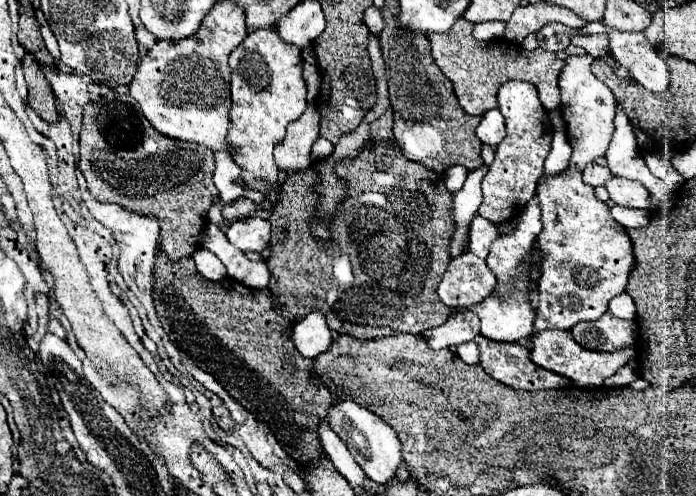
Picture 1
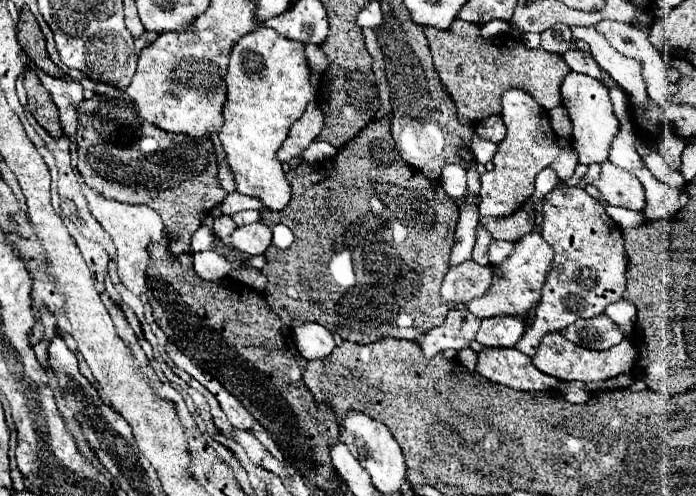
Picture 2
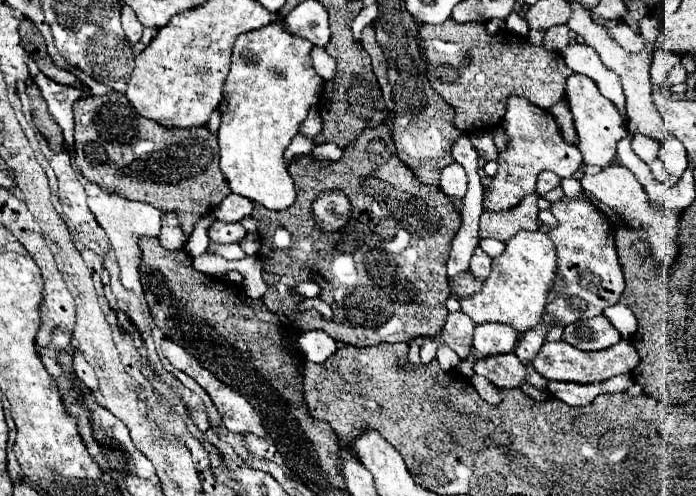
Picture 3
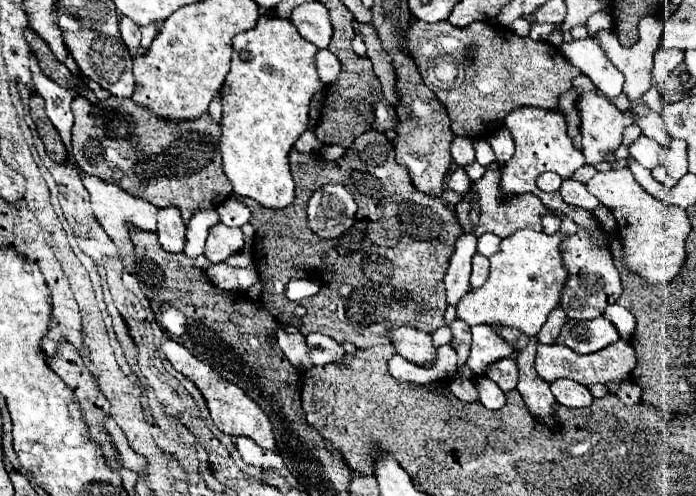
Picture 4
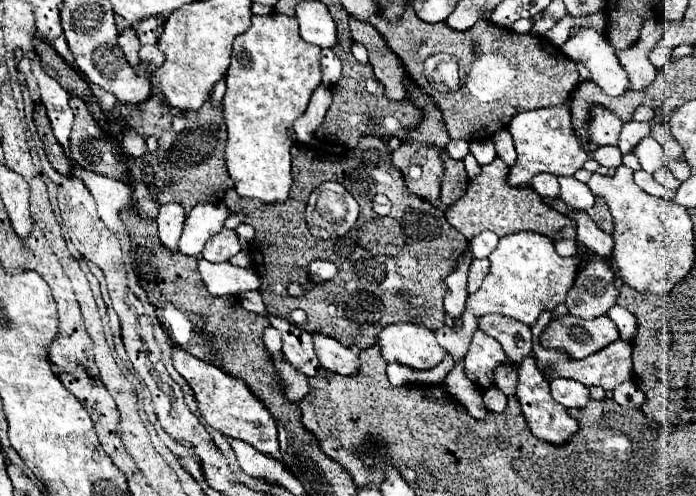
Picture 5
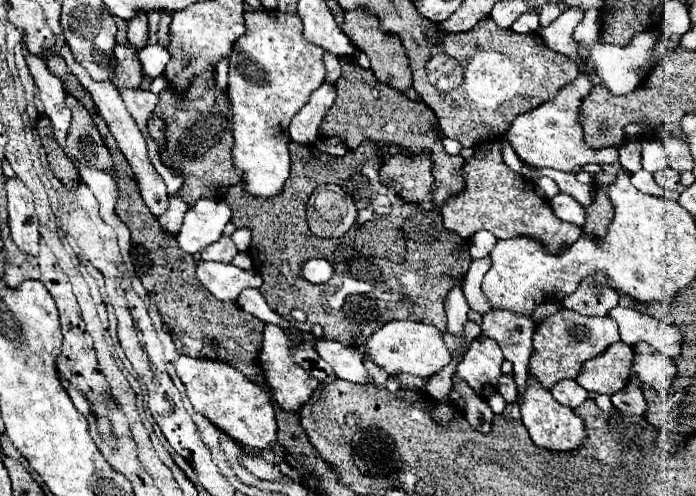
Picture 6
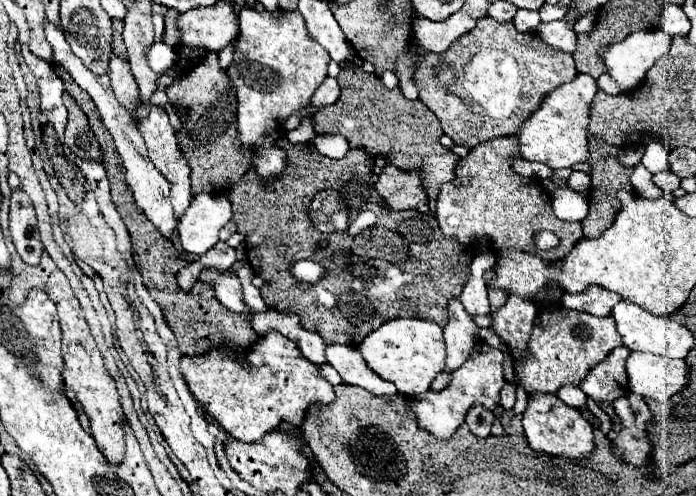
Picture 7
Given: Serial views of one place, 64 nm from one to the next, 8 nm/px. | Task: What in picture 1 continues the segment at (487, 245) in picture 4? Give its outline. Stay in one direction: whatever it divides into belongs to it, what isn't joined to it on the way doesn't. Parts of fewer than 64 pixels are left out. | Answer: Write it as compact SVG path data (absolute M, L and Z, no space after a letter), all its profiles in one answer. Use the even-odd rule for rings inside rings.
M554 132L552 150L546 158L544 174L558 174L564 168L568 168L568 162L570 162L570 144L566 140L566 134L564 132ZM532 198L528 202L528 206L524 208L524 212L520 214L518 224L508 234L498 236L496 242L492 244L486 264L494 272L498 286L492 290L490 296L486 296L480 304L476 304L472 308L482 322L482 330L480 330L482 336L486 336L490 340L498 340L498 342L516 342L516 340L532 334L536 310L532 308L530 290L518 290L518 284L530 282L530 276L528 276L528 270L524 268L524 264L532 256L532 246L534 246L534 240L540 234L540 230L542 230L540 208L538 208L538 200Z

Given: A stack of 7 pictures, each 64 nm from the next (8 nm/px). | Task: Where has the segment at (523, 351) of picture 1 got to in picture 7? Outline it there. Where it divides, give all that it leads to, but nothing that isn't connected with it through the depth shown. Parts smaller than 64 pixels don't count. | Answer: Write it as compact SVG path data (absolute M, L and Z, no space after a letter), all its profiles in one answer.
M504 382L504 388L500 390L500 404L502 408L512 408L516 402L516 386L512 382Z

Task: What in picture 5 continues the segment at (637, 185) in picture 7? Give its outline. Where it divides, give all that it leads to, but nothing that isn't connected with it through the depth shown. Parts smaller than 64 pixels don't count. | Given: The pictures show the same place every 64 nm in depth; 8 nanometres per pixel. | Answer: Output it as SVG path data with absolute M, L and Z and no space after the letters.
M636 170L634 172L634 182L646 193L659 198L661 197L660 189L661 187L664 188L664 186L656 182L652 174L644 172L644 170Z

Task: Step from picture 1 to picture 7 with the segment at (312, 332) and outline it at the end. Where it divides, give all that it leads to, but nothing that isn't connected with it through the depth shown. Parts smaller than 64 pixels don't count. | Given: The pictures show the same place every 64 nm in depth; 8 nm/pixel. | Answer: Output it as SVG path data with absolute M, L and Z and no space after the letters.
M330 344L324 352L328 362L338 370L340 378L346 384L362 386L372 394L396 394L396 386L382 380L374 370L368 368L368 364L364 364L364 358L360 356L358 348Z

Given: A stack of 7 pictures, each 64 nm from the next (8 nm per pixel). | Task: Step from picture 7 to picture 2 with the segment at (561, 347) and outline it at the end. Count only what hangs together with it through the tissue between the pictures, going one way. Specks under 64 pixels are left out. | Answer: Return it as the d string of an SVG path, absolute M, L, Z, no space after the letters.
M606 314L570 324L564 330L564 336L588 350L608 350L628 338L628 334L620 332L620 326L614 324Z

